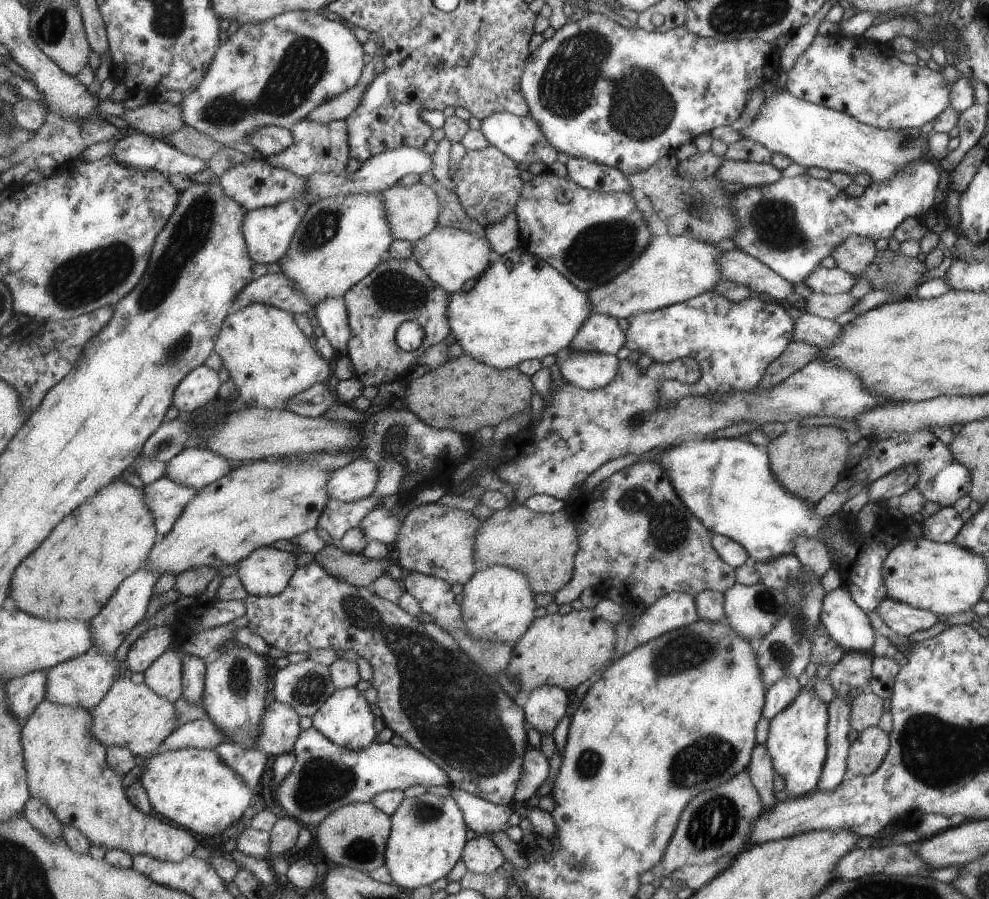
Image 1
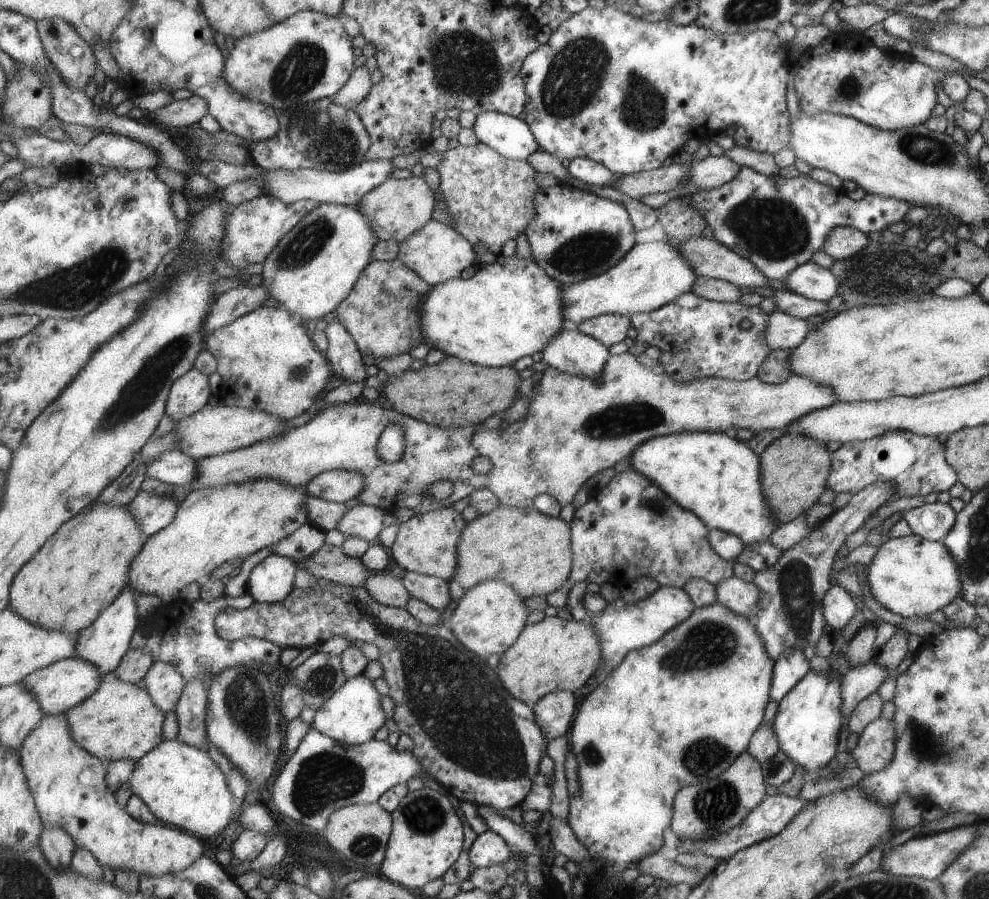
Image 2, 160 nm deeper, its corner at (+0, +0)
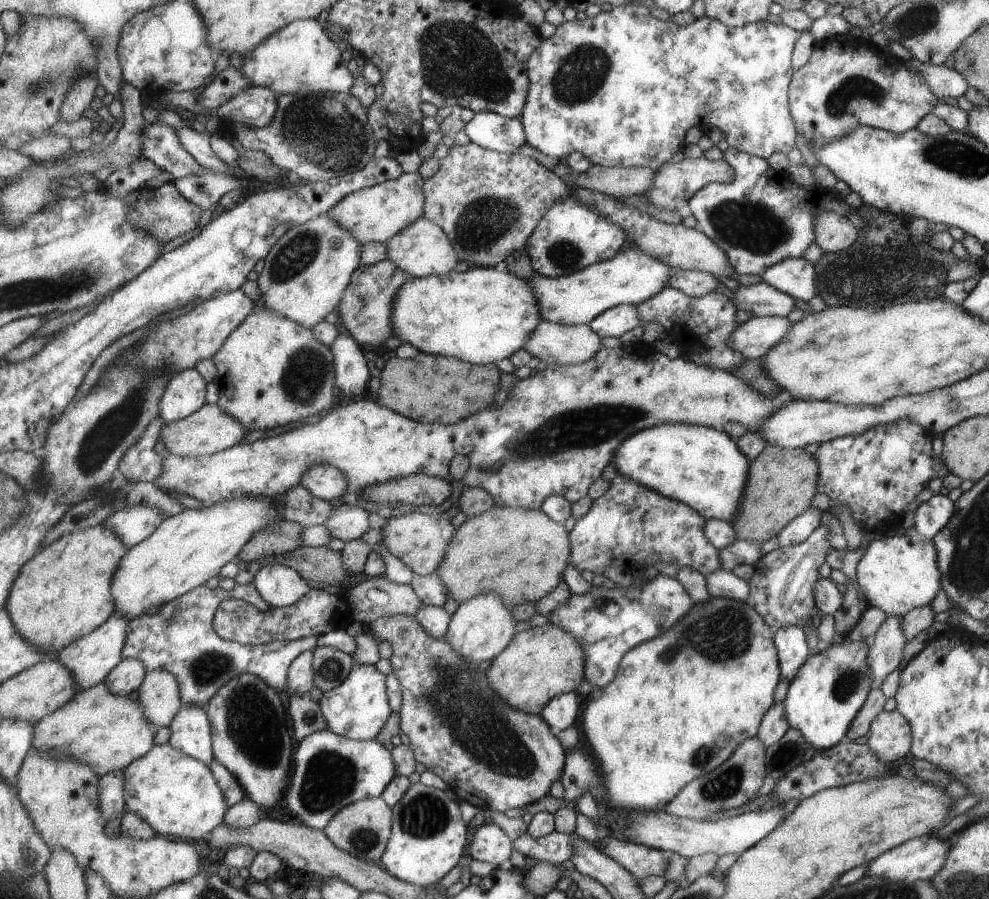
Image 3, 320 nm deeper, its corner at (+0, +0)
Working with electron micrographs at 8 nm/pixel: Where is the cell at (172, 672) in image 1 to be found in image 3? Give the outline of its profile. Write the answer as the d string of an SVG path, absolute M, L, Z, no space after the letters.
M165 669L146 674L137 700L146 706L146 715L158 728L170 728L184 705L178 678Z

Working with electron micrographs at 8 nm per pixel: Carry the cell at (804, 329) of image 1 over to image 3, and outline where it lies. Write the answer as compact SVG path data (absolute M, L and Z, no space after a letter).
M755 317L740 323L729 338L729 346L746 359L762 357L774 344L784 339L793 322L787 317Z

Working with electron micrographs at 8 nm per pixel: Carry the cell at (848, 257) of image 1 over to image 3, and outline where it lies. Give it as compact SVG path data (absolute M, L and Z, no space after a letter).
M821 211L813 222L814 243L823 253L847 250L855 242L858 229L833 211Z

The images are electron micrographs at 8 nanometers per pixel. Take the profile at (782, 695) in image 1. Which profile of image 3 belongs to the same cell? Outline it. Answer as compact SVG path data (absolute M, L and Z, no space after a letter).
M785 625L774 631L781 679L791 680L809 656L806 635L801 628L802 626Z

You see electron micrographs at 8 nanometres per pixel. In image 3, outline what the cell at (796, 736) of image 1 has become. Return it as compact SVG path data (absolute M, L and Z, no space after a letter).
M846 635L842 637L841 643L831 643L809 654L790 680L782 700L788 725L796 728L817 751L825 750L841 740L871 690L872 674L866 660L869 640L854 641L847 639Z

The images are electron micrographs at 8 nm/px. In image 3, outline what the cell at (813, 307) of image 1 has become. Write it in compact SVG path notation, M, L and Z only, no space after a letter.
M765 281L753 285L738 285L731 291L731 302L743 312L750 312L755 317L786 317L794 306L794 298L775 290Z

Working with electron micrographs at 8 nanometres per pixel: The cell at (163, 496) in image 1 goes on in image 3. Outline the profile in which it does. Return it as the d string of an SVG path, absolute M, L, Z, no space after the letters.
M145 504L119 509L103 524L113 529L130 550L157 531L166 518L161 509Z

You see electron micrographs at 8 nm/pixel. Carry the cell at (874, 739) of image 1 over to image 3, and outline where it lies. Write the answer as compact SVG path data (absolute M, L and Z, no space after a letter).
M893 709L880 712L873 720L866 745L880 761L892 763L910 752L912 740L909 721Z

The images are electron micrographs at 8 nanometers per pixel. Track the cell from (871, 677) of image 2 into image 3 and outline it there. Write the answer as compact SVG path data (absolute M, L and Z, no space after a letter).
M886 615L886 619L877 627L869 640L869 661L872 674L871 688L879 686L880 682L901 662L901 650L906 643L903 634L902 616Z

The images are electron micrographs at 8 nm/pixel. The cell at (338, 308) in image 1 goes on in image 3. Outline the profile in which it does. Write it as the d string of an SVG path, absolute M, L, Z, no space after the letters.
M350 334L350 336L339 335L332 344L332 349L336 362L336 384L342 392L349 396L357 396L357 398L368 395L368 384L373 364L365 358L366 348L359 346L356 338Z

